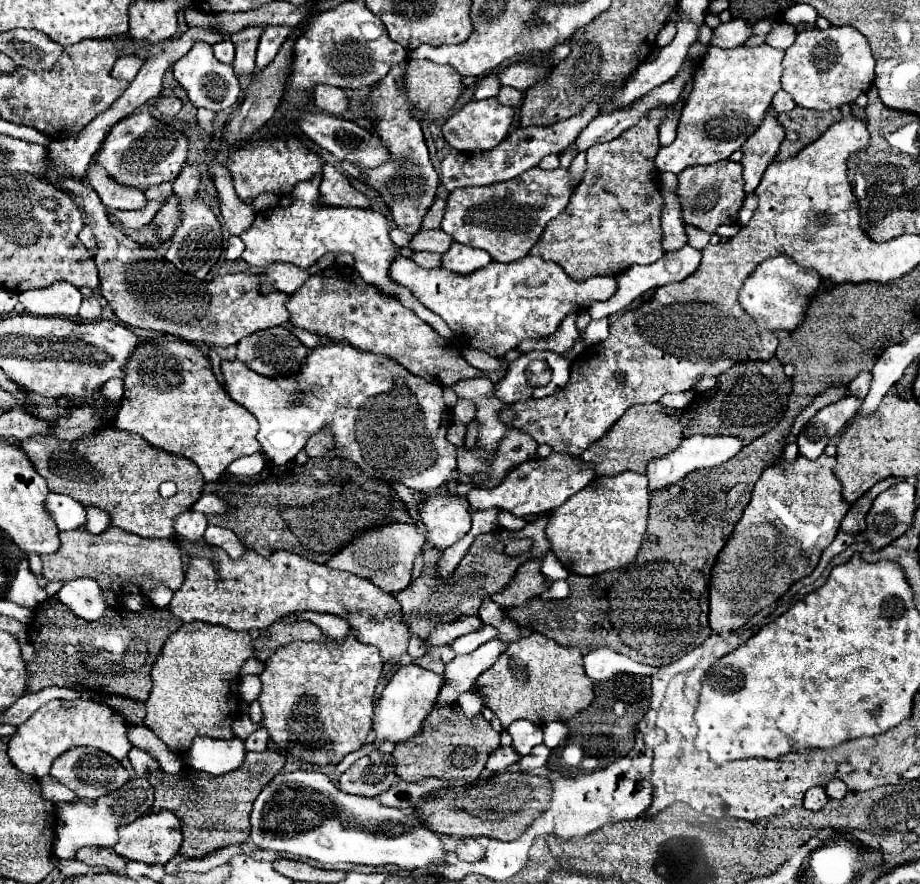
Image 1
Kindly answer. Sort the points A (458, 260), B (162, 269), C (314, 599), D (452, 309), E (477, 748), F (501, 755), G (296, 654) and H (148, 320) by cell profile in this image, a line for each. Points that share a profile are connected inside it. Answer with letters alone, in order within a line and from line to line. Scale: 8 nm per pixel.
A
B H
C
D
E
F
G

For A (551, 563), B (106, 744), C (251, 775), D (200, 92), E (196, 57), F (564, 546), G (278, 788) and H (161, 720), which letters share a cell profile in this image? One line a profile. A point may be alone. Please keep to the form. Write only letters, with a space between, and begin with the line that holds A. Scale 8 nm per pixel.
A
B
C
D E
F
G
H

